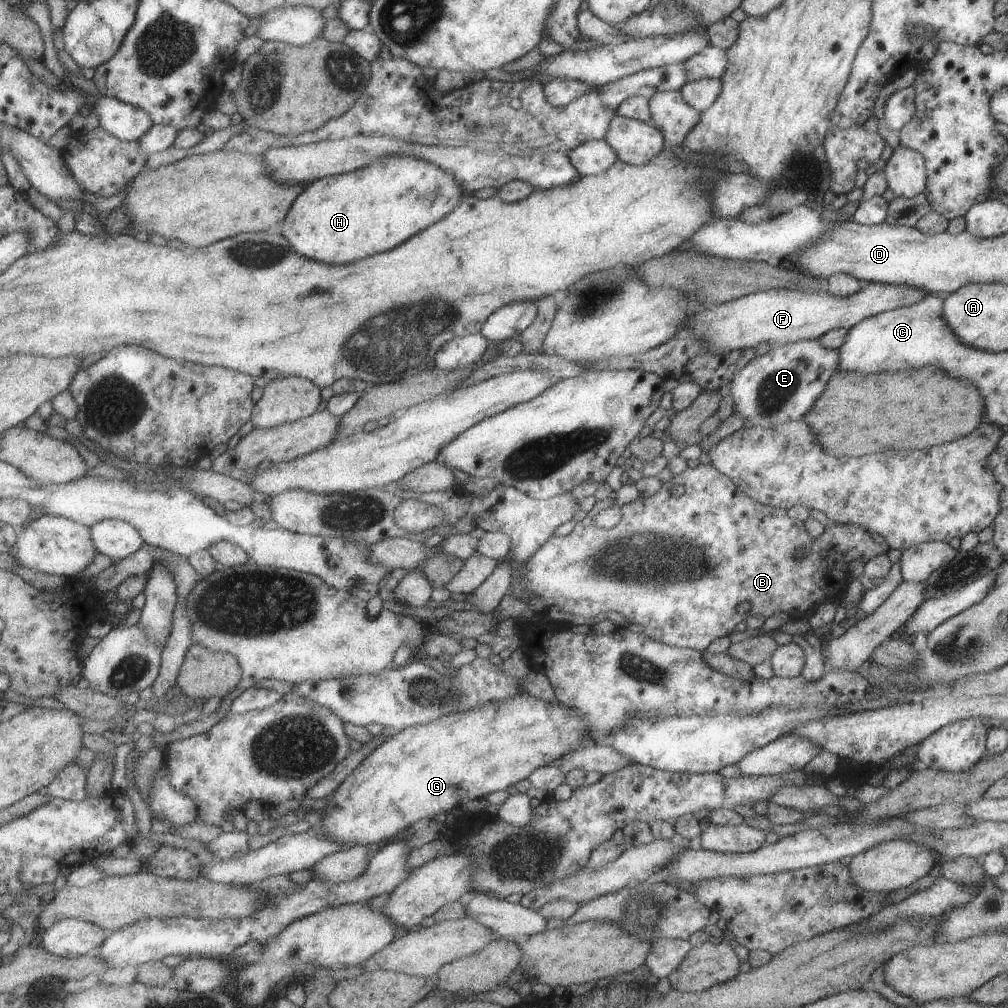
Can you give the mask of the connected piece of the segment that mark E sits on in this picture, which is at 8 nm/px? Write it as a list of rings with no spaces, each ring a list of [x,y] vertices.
[[[817,339],[771,346],[766,354],[753,357],[735,374],[729,382],[730,388],[727,390],[727,396],[732,398],[734,411],[739,412],[739,416],[745,419],[745,426],[774,427],[779,423],[796,421],[810,409],[828,378],[838,370],[838,354],[839,349],[824,347]]]

